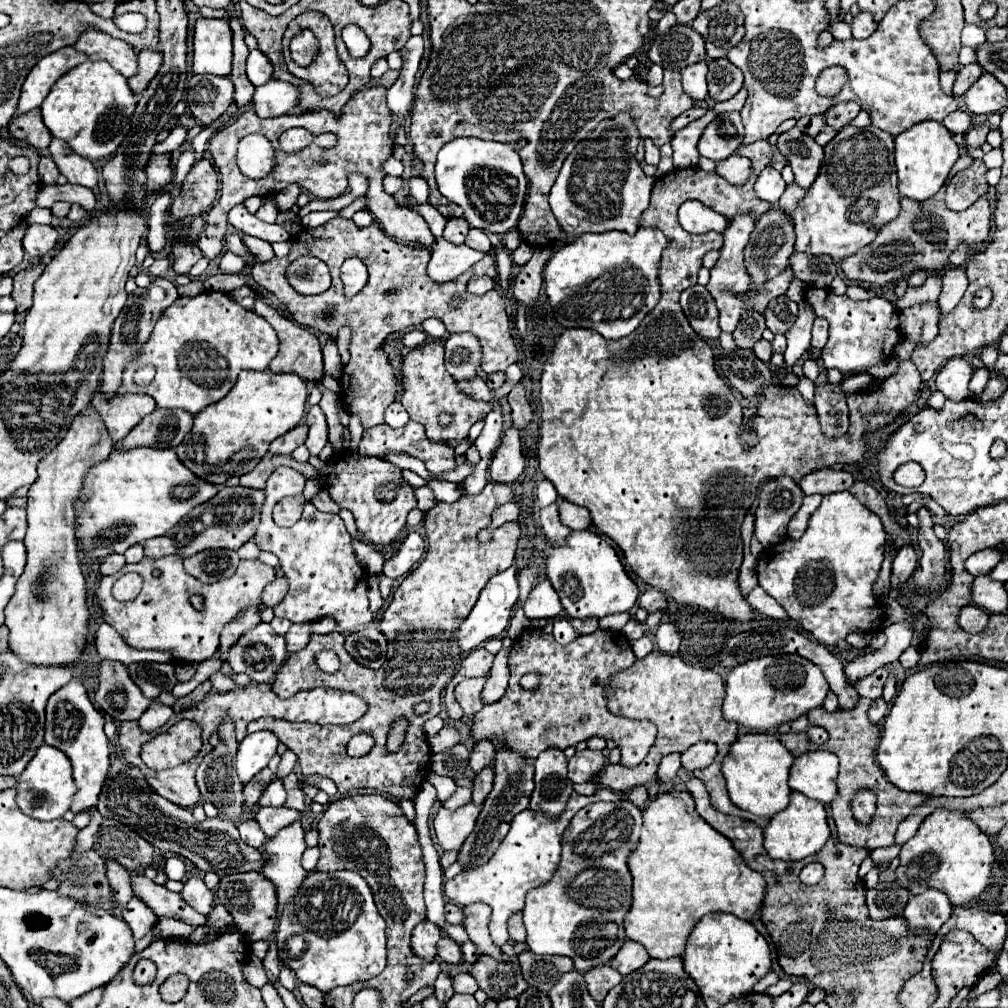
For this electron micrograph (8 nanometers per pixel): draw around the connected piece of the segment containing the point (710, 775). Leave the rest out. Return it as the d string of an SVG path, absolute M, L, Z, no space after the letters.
M650 652L650 656L636 660L632 668L626 668L622 672L616 672L606 684L606 702L608 710L612 714L628 716L628 718L646 718L652 720L658 726L658 736L654 746L650 748L648 756L644 758L642 764L636 768L624 768L620 764L608 764L602 772L598 772L598 780L592 780L598 786L606 786L614 792L628 792L634 786L656 782L656 768L662 760L662 756L670 752L684 752L688 746L706 740L714 742L718 746L718 754L714 764L710 764L704 770L695 770L694 776L700 778L708 786L710 794L710 804L730 816L738 816L742 820L752 820L760 828L768 824L768 818L754 816L746 810L738 810L738 806L730 804L728 792L726 792L726 782L720 772L720 764L724 756L730 750L730 744L736 740L736 728L738 724L730 724L728 720L722 718L722 702L725 697L725 683L718 674L708 668L698 668L698 666L688 666L684 664L678 656L662 654L662 652Z

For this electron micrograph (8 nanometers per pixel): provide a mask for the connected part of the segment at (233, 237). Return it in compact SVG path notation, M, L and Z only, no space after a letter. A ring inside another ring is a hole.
M232 232L232 234L226 236L226 248L228 248L230 252L242 256L242 258L246 260L246 266L252 264L252 256L248 254L248 250L246 250L246 246L244 246L244 242L242 242L242 238L240 238L238 232Z

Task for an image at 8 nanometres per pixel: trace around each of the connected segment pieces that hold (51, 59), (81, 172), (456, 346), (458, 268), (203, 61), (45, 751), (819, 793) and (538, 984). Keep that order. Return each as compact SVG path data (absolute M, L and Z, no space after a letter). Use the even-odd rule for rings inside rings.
M60 48L58 52L52 52L50 56L44 56L28 74L24 86L22 86L22 96L18 102L18 112L30 112L34 108L40 108L42 100L54 86L54 82L64 76L68 70L74 66L86 62L88 56L84 52L78 52L76 48Z
M53 138L48 148L60 174L64 174L70 184L88 186L92 190L98 188L98 173L90 160L78 156L64 140L58 138Z
M452 334L446 344L446 370L454 380L470 380L480 366L482 348L472 334Z
M436 238L430 246L432 258L428 264L428 276L434 282L450 282L456 280L460 274L464 274L474 262L478 262L484 254L474 252L466 244L450 244L444 238Z
M198 18L194 30L194 74L228 76L232 68L232 30L228 20Z
M42 744L36 752L36 756L28 762L28 768L18 778L16 786L16 802L18 808L36 820L56 820L62 818L64 812L70 808L70 802L74 798L76 786L72 780L72 766L66 754L58 752L58 748L52 748L48 744Z
M810 750L794 760L788 786L822 804L830 804L836 796L836 776L838 756L828 750Z
M530 950L522 952L518 960L524 980L540 992L548 992L564 972L574 968L572 960L566 956L538 956Z

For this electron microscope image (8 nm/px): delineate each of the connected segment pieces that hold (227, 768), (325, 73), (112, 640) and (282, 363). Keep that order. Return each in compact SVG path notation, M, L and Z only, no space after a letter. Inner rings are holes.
M224 718L222 724L218 726L218 738L220 738L220 744L202 758L198 770L196 770L196 784L200 788L200 794L210 800L218 810L220 814L236 820L240 814L242 814L242 784L236 776L236 768L234 768L234 752L238 750L238 742L236 742L236 736L234 736L234 720L232 718Z
M306 12L306 14L300 14L298 18L294 18L294 20L290 22L290 26L288 26L284 32L282 39L282 52L288 72L290 72L292 76L296 76L296 78L302 78L302 80L310 82L310 84L314 86L314 90L316 90L320 96L334 96L334 94L338 94L338 92L342 92L342 90L346 88L346 84L348 84L348 72L346 72L344 64L340 62L340 58L338 58L335 46L334 28L332 28L330 20L328 20L324 14L320 14L320 12ZM304 28L312 30L314 36L319 40L318 56L316 56L316 60L314 60L308 68L302 68L302 66L298 66L296 62L292 62L289 50L292 36L298 34L298 30L304 30Z
M102 624L96 632L96 648L100 658L104 660L116 660L122 664L132 662L174 662L170 652L158 652L158 650L134 650L124 644L124 640L118 636L116 630Z
M256 300L254 312L258 316L264 316L266 322L278 332L278 338L280 338L280 354L276 354L276 358L270 362L268 368L276 374L298 374L304 380L322 380L322 376L324 376L324 372L322 372L322 350L320 350L318 338L312 332L308 332L306 328L302 328L300 324L280 316L272 306L268 306L262 300Z

